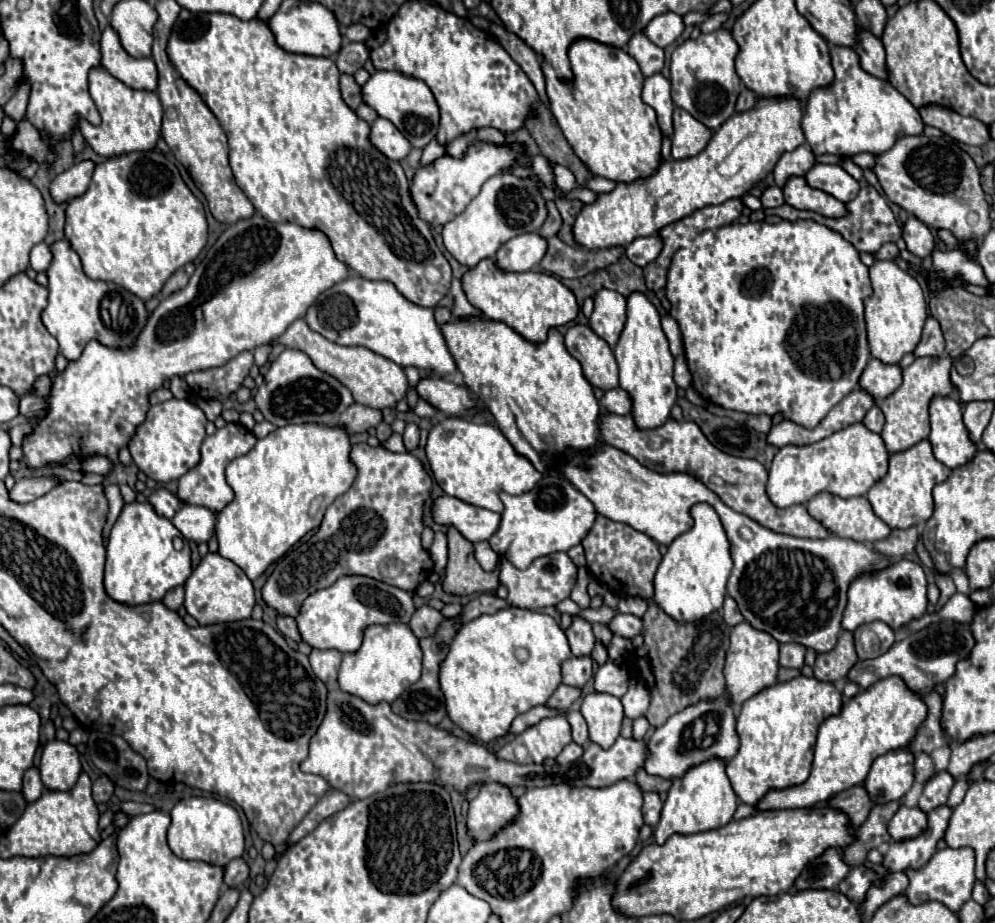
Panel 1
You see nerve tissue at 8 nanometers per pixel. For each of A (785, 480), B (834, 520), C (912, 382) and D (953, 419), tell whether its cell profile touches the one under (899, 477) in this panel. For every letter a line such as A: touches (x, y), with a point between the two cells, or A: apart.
A: touches (881, 477)
B: touches (876, 513)
C: touches (909, 447)
D: touches (936, 457)

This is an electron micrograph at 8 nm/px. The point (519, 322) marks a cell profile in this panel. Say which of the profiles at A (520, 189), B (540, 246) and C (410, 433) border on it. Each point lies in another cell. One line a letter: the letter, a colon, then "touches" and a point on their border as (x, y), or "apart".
A: touches (480, 260)
B: touches (508, 270)
C: apart

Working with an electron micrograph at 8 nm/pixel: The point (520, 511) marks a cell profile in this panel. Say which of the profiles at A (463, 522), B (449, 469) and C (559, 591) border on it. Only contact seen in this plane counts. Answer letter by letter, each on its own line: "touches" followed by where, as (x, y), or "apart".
A: touches (498, 527)
B: touches (516, 494)
C: touches (532, 560)

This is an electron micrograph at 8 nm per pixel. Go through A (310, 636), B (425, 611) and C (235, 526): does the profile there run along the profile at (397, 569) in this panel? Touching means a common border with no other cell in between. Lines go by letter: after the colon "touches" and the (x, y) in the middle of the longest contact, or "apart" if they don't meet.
A: touches (352, 574)
B: apart
C: touches (347, 489)

